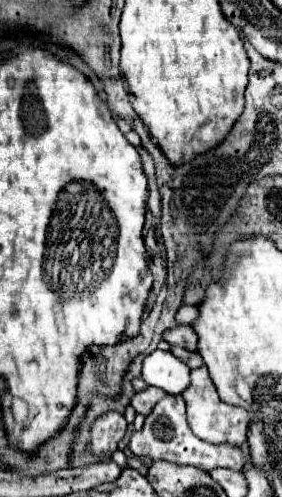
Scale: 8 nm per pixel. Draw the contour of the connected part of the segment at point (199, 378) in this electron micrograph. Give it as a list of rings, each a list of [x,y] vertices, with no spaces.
[[[205,365],[191,371],[191,385],[181,395],[187,405],[187,423],[199,439],[209,441],[209,443],[227,443],[227,445],[235,445],[235,447],[241,447],[247,441],[249,413],[243,407],[225,405],[221,399],[217,399],[217,389],[215,389],[213,381],[209,379]]]

